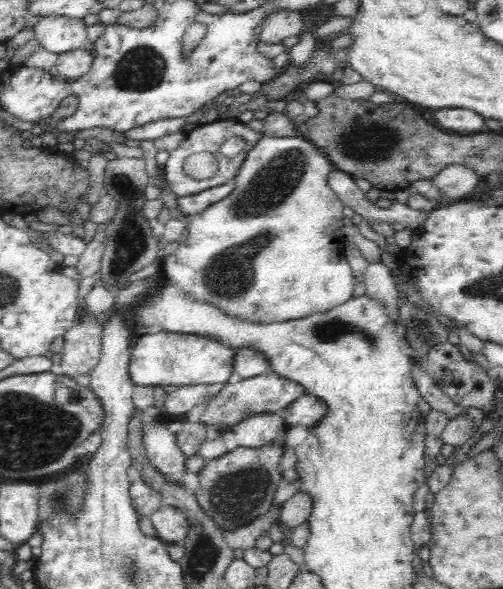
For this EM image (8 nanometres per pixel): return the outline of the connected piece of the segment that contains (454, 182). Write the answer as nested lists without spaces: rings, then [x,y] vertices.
[[[448,164],[442,170],[438,170],[432,178],[445,200],[456,203],[458,198],[471,198],[472,192],[480,187],[483,179],[476,175],[476,171],[463,164]]]

